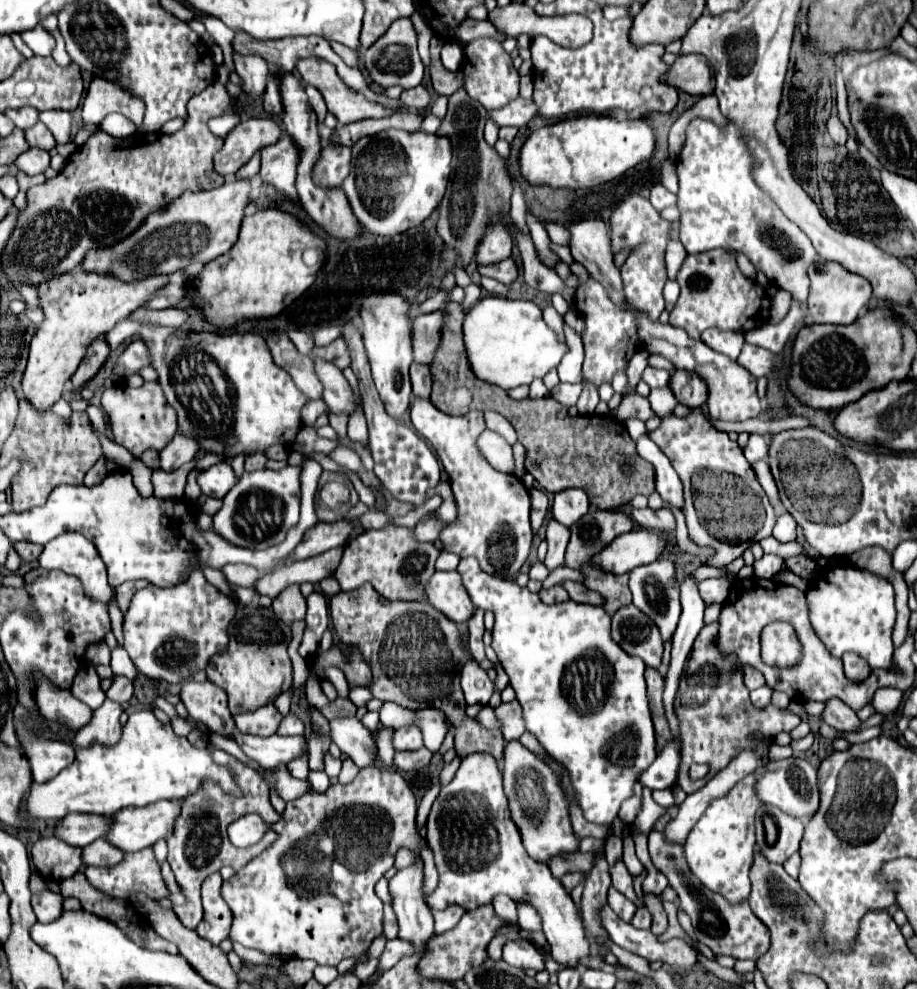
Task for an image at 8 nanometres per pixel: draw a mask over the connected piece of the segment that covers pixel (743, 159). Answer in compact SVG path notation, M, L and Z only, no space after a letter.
M700 117L692 119L686 129L686 143L680 151L680 157L676 159L676 173L678 173L678 183L680 183L680 189L676 193L676 197L678 197L676 207L680 211L680 219L678 219L680 241L686 247L686 251L688 253L702 253L702 251L710 251L716 247L726 247L726 249L738 251L738 253L746 255L752 261L752 265L758 271L762 271L774 285L792 293L792 307L782 321L777 324L769 324L768 327L766 323L760 329L748 331L744 335L746 341L752 345L764 347L772 353L782 353L782 349L787 347L792 340L796 323L800 323L806 313L806 307L802 305L808 297L808 285L810 285L806 269L816 257L812 243L796 225L792 225L780 213L776 203L772 203L772 199L754 183L752 155L748 153L746 143L742 141L742 131L732 121L726 127L718 127L710 119L700 119Z

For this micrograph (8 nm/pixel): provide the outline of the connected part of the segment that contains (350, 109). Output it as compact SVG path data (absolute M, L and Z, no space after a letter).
M300 57L300 61L296 63L296 71L300 73L300 77L304 79L306 85L312 85L322 93L322 97L328 105L328 111L332 115L336 115L340 125L370 119L370 117L388 117L390 115L388 109L384 109L382 105L374 105L374 103L366 101L366 97L362 93L358 93L358 91L350 89L346 83L342 83L342 79L336 73L336 67L324 59L320 59L320 57Z

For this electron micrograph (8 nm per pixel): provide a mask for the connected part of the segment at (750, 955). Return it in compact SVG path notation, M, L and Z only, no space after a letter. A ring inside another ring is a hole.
M652 831L648 835L648 851L654 867L668 877L670 887L678 893L680 907L690 915L694 933L702 945L710 947L714 953L730 955L734 959L752 959L752 961L756 961L768 951L770 933L766 925L760 923L760 919L752 913L748 901L740 901L740 905L728 905L724 897L712 893L710 889L704 889L704 885L700 885L700 881L692 877L692 871L684 861L682 845L668 845L668 841L664 841L664 835L660 831Z

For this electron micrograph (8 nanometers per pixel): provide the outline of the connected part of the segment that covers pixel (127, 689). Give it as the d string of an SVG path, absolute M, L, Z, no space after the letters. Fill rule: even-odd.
M112 675L112 685L110 689L106 691L106 697L110 701L116 701L120 705L128 703L128 699L132 697L134 693L134 687L132 687L132 681L128 681L124 675Z

